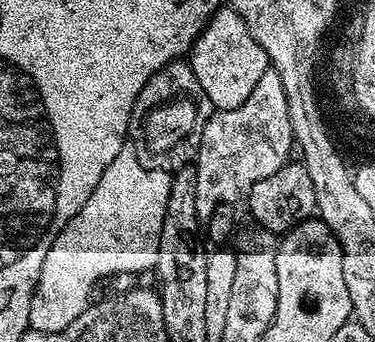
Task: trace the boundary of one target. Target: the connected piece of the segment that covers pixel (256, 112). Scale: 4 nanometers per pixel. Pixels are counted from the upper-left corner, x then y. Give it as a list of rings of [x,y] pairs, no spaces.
[[[274,69],[262,72],[254,92],[238,104],[238,108],[216,110],[204,125],[200,146],[194,152],[194,165],[198,172],[198,216],[202,220],[212,215],[219,206],[236,204],[247,199],[250,188],[258,184],[258,180],[266,180],[266,176],[278,172],[289,162],[294,154],[294,139],[290,124],[290,108],[286,106],[286,91],[282,86],[282,76]]]

